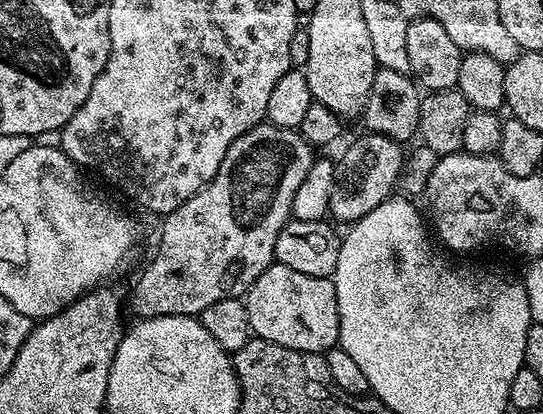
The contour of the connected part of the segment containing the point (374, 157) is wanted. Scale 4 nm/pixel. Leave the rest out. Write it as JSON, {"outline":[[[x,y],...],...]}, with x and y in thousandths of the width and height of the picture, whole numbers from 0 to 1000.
{"outline":[[[670,321],[634,365],[628,384],[617,386],[619,454],[608,512],[613,531],[628,529],[634,543],[657,539],[681,505],[696,505],[703,486],[720,481],[731,459],[737,423],[742,418],[748,365],[731,338],[709,326]]]}

